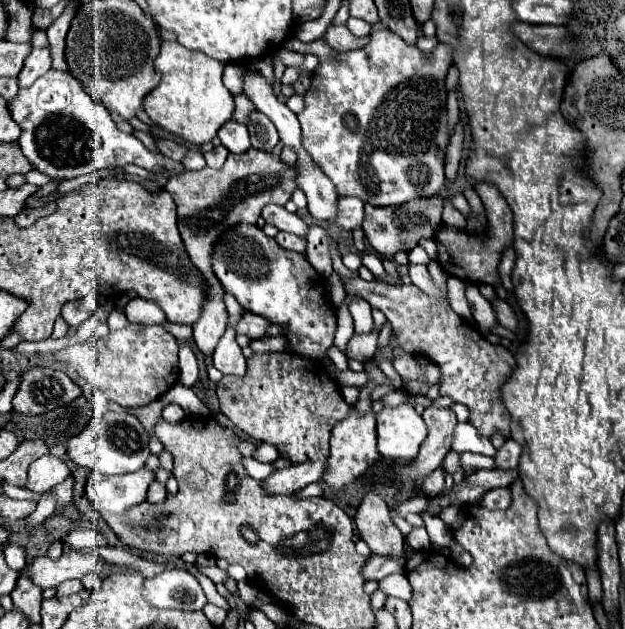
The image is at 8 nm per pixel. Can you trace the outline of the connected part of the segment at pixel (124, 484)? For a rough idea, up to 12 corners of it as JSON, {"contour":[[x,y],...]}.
{"contour":[[147,468],[123,476],[91,472],[91,506],[121,516],[145,500],[155,474]]}

